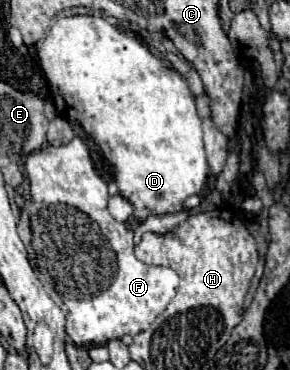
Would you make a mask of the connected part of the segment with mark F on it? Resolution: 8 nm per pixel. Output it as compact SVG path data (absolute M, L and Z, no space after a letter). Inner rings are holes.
M73 138L63 146L47 146L45 150L31 152L25 162L31 198L43 208L43 222L39 212L29 212L29 202L21 212L18 234L25 242L29 262L43 282L49 298L63 310L67 324L65 330L77 346L107 344L109 340L119 340L125 334L135 336L151 326L151 322L167 308L179 288L179 276L175 270L165 266L147 266L139 262L133 254L133 236L139 224L117 222L109 210L109 190L107 182L93 168L87 146L81 138Z

